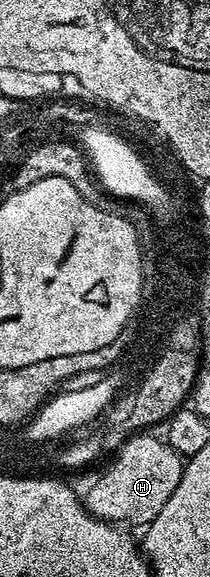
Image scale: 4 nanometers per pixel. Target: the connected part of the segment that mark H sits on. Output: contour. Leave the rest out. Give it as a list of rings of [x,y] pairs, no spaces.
[[[156,434],[129,435],[115,453],[114,459],[116,461],[89,486],[88,496],[86,495],[86,507],[92,515],[117,526],[123,524],[147,526],[152,523],[154,518],[158,518],[158,510],[162,510],[162,506],[166,506],[170,494],[174,494],[174,489],[178,487],[178,482],[184,473],[185,461],[168,445],[167,439],[160,437],[159,440],[158,437],[152,435]]]

